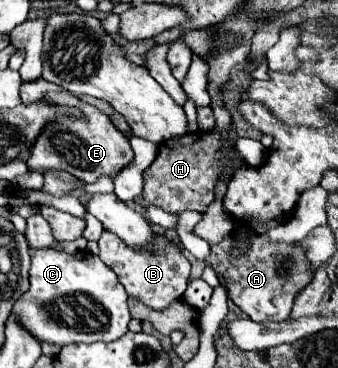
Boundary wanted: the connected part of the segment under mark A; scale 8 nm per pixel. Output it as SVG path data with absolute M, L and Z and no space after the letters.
M261 234L251 242L251 250L239 258L231 258L229 250L233 236L227 236L221 244L211 246L209 264L215 268L219 282L227 288L229 298L253 320L253 322L287 322L297 292L309 284L313 272L305 272L305 256L297 244L269 244Z

